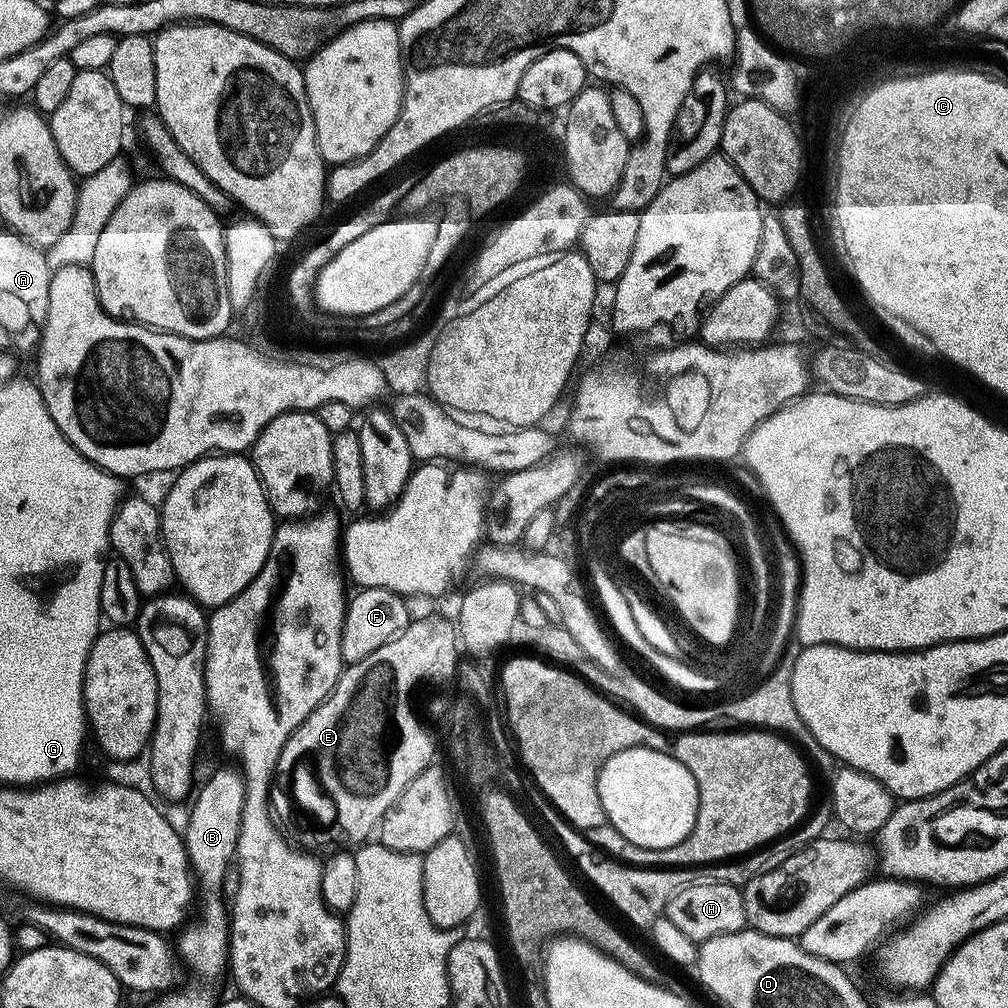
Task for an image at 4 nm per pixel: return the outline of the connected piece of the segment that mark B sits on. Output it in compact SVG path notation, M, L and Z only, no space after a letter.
M220 770L197 791L195 804L190 814L188 830L184 832L188 859L198 881L198 888L208 897L204 900L204 920L193 919L179 933L178 956L188 963L204 980L216 980L230 968L230 912L224 908L220 895L234 864L237 842L240 837L242 814L245 812L246 778L240 771Z

